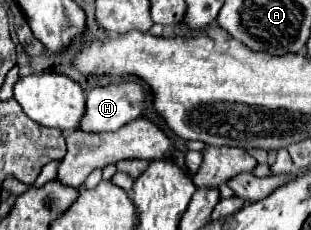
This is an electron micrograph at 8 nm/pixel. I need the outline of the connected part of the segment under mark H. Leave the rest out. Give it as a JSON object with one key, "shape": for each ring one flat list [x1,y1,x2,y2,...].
{"shape":[[138,82,92,88,86,96,86,112,78,124,78,130,88,134,114,132,142,114,144,100,146,90]]}

